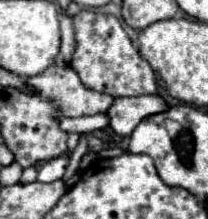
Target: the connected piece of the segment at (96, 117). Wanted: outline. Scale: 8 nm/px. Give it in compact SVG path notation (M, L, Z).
M93 114L93 116L81 116L81 118L61 118L61 128L65 132L95 132L95 130L103 130L107 128L109 120L105 118L105 114Z

